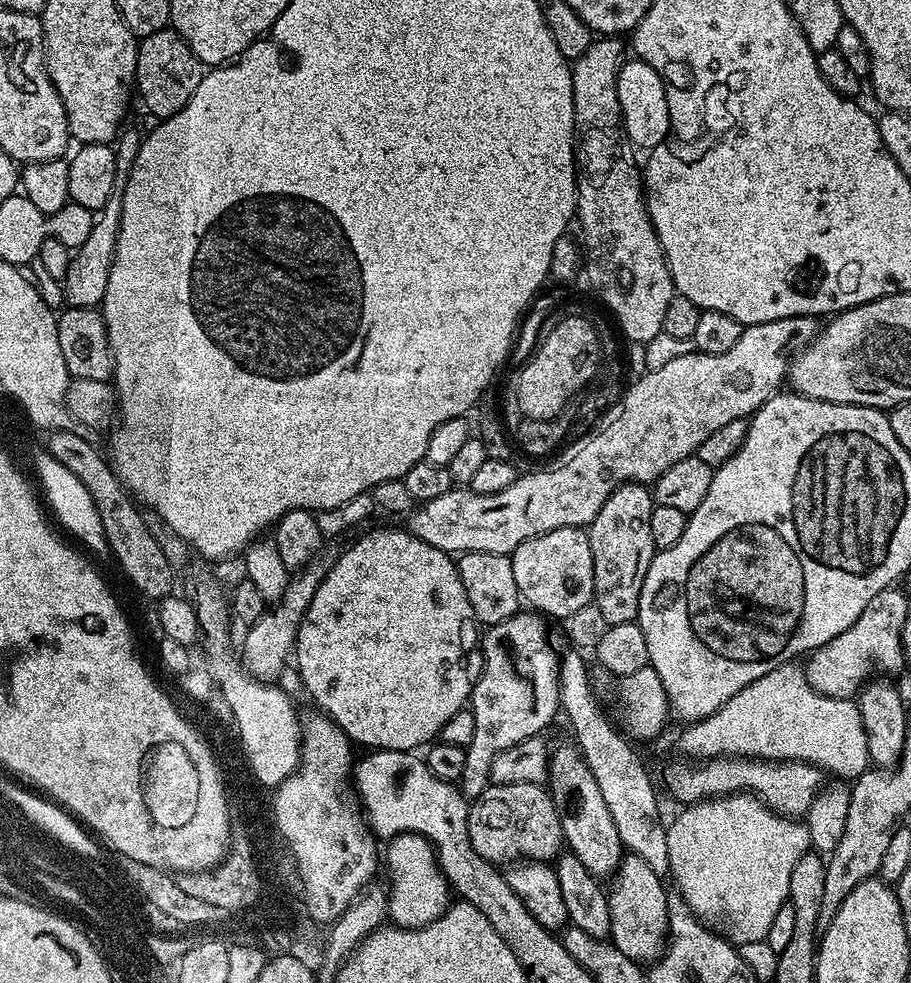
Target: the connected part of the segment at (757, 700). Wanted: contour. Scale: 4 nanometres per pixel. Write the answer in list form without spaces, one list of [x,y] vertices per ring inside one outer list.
[[[789,662],[782,666],[778,666],[774,670],[770,670],[770,674],[762,674],[762,678],[758,678],[754,682],[750,682],[750,686],[738,690],[738,694],[734,694],[734,698],[730,698],[730,702],[726,702],[726,706],[722,706],[714,714],[710,714],[706,718],[689,723],[687,727],[685,727],[688,729],[680,736],[680,748],[685,752],[683,755],[685,757],[696,756],[688,758],[695,758],[700,762],[705,760],[719,760],[721,756],[742,756],[745,760],[801,760],[803,764],[812,764],[825,773],[837,772],[837,774],[840,775],[837,777],[839,777],[841,781],[851,782],[858,779],[860,775],[868,771],[870,767],[868,751],[866,750],[866,730],[862,726],[859,703],[852,698],[839,700],[833,696],[823,696],[821,692],[815,692],[815,690],[808,685],[808,679],[804,673],[804,668],[798,665],[799,663]]]

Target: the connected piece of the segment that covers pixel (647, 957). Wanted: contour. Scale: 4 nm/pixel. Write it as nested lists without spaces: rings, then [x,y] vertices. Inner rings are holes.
[[[631,854],[620,861],[618,870],[611,877],[610,891],[607,893],[610,908],[610,942],[626,954],[635,964],[651,966],[664,953],[668,938],[668,897],[669,889],[664,889],[665,881],[650,870],[650,865],[642,858]]]

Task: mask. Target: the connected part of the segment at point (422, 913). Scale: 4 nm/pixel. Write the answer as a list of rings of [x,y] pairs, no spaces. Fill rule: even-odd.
[[[413,832],[393,836],[387,844],[389,921],[395,927],[408,929],[421,928],[436,921],[450,906],[450,889],[436,861],[435,849],[424,836],[414,835]]]

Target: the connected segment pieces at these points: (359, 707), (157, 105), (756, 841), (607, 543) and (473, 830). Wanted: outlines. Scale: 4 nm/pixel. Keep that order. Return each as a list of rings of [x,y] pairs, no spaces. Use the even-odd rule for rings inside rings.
[[[380,528],[377,532],[368,532],[353,548],[346,549],[336,561],[334,559],[331,561],[323,582],[318,586],[310,602],[308,613],[300,623],[294,649],[294,668],[296,664],[305,690],[320,707],[317,709],[333,720],[348,735],[353,745],[365,744],[365,749],[385,752],[412,752],[420,750],[416,749],[420,747],[423,749],[425,745],[439,737],[446,722],[450,722],[454,714],[465,711],[472,695],[474,676],[473,673],[468,673],[464,659],[471,654],[475,644],[477,647],[482,636],[474,614],[474,606],[470,606],[470,598],[466,598],[466,586],[462,586],[462,578],[456,569],[456,560],[449,553],[422,542],[411,532],[400,528]]]
[[[171,27],[158,30],[154,34],[143,37],[136,50],[135,91],[140,92],[140,100],[150,115],[157,121],[169,120],[198,90],[198,82],[202,82],[206,68],[199,58],[190,50],[190,46]]]
[[[737,794],[687,805],[677,814],[676,821],[667,825],[667,833],[670,876],[676,879],[675,891],[688,903],[693,916],[737,946],[767,941],[778,910],[788,903],[790,874],[794,874],[798,858],[812,848],[807,823],[771,812],[751,794]]]
[[[622,484],[606,498],[602,510],[587,525],[590,554],[594,558],[594,608],[600,611],[605,625],[636,620],[642,582],[646,582],[646,570],[650,570],[650,562],[658,551],[650,531],[653,507],[651,491],[645,485]]]
[[[492,784],[468,809],[468,833],[474,850],[497,866],[517,862],[552,862],[566,841],[549,789],[538,784]]]

